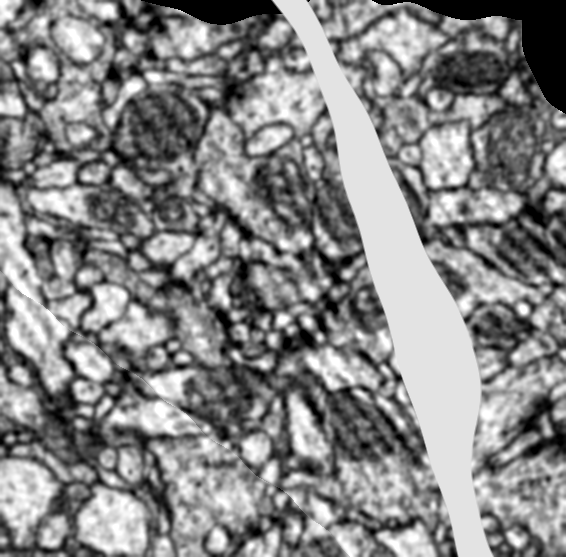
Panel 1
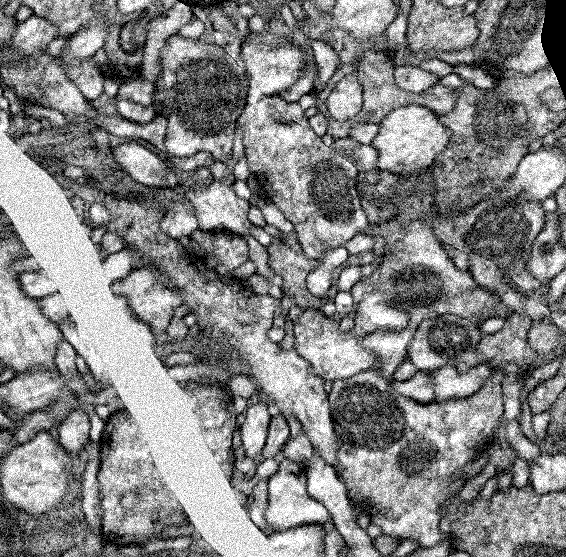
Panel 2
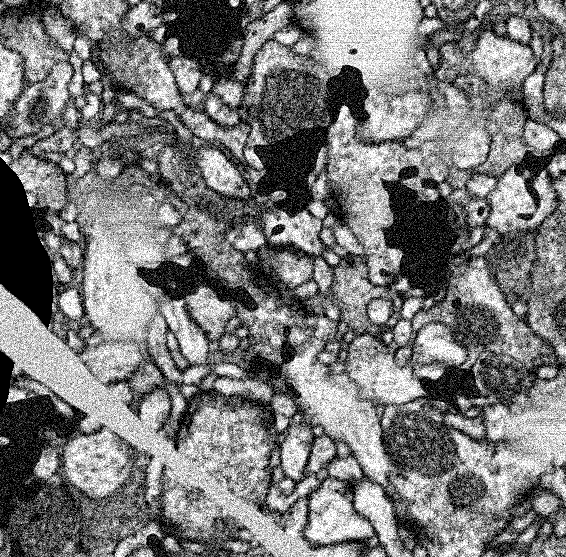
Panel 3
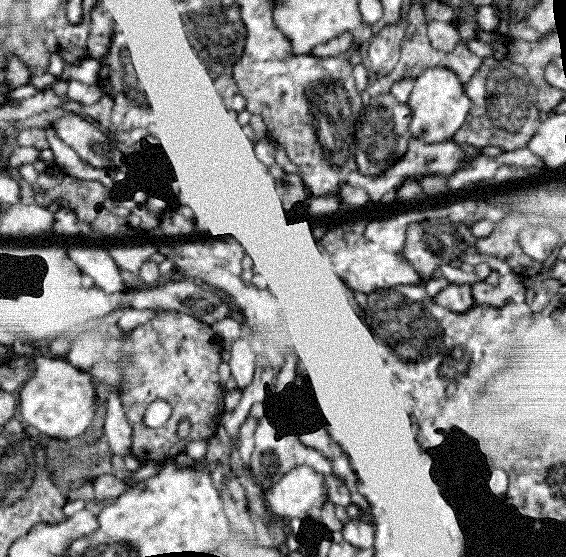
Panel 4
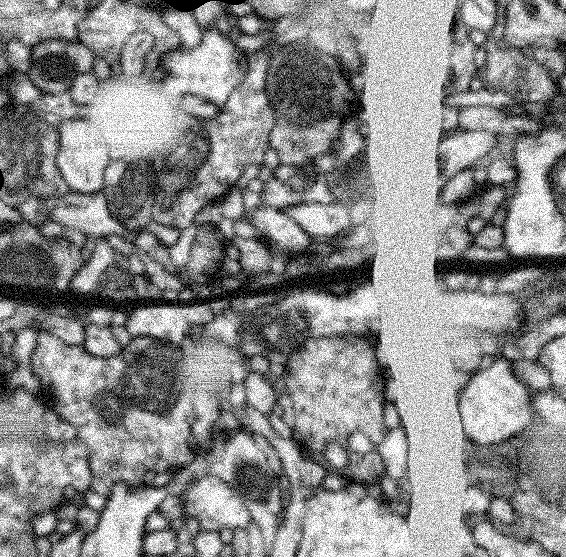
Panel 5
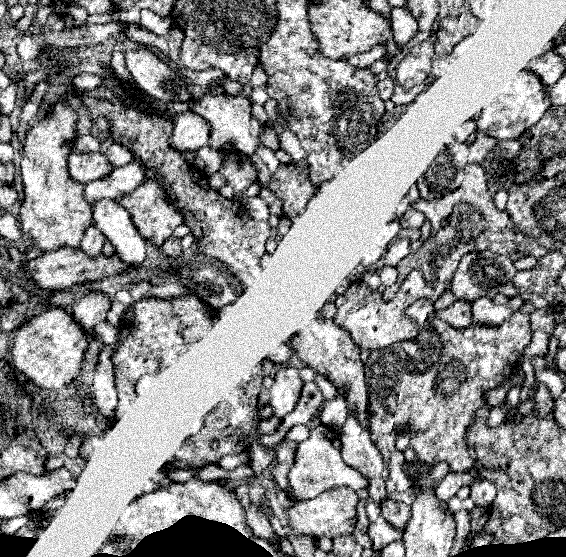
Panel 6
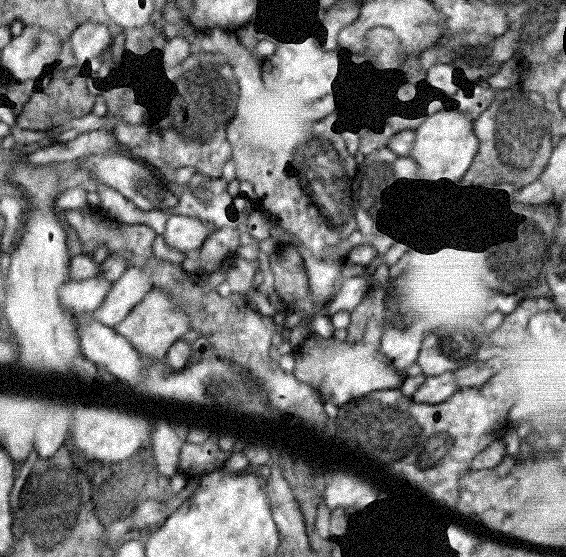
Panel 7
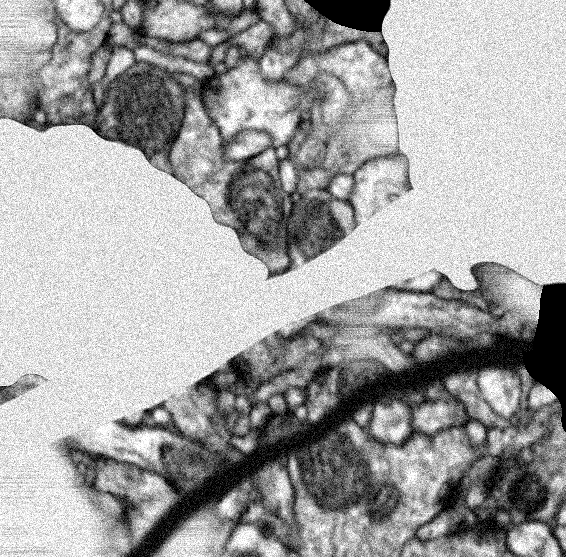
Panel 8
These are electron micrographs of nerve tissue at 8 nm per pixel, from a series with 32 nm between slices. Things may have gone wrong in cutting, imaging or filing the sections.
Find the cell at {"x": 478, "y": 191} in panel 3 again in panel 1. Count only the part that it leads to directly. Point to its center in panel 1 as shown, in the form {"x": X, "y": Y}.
{"x": 410, "y": 154}

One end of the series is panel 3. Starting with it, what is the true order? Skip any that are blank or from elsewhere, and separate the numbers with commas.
3, 2, 6, 4, 7, 5, 8, 1

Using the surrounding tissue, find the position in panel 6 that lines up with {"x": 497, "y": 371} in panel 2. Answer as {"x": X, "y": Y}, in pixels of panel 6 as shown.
{"x": 527, "y": 304}

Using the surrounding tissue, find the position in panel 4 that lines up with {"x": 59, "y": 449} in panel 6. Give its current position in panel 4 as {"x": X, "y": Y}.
{"x": 75, "y": 493}

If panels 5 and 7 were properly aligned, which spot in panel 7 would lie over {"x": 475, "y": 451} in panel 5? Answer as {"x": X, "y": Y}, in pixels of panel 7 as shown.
{"x": 137, "y": 463}

